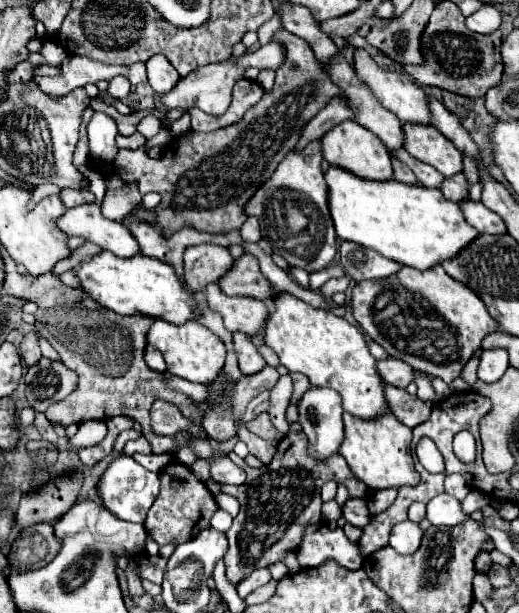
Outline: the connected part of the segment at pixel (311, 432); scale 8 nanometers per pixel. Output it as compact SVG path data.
M310 388L300 400L300 424L308 438L310 458L324 462L344 440L342 398L332 388Z

